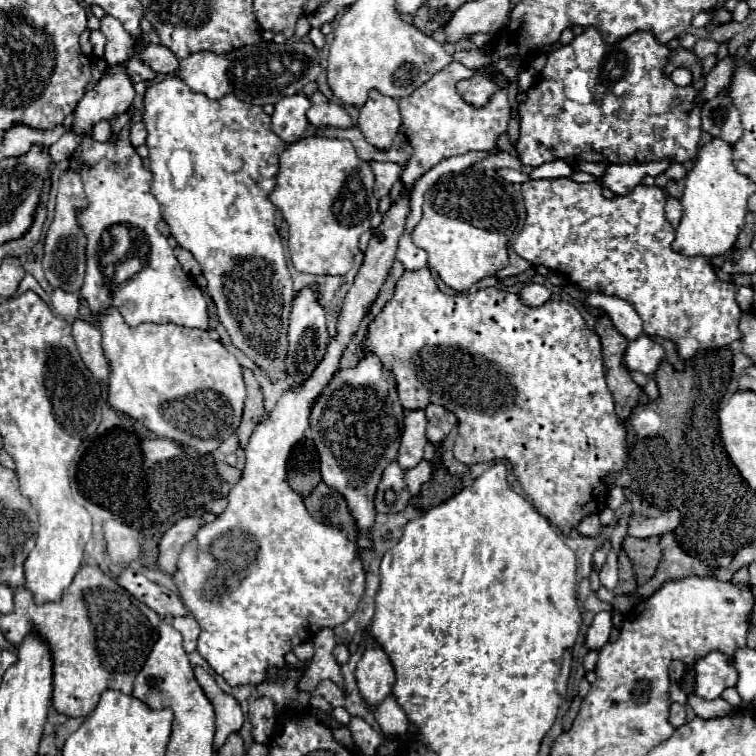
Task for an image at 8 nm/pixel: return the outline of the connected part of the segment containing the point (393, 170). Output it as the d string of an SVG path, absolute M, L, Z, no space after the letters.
M371 162L371 170L375 174L375 196L383 198L399 178L401 166L395 162Z

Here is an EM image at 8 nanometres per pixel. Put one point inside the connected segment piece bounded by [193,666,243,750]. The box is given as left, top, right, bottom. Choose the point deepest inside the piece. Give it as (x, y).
(228, 717)

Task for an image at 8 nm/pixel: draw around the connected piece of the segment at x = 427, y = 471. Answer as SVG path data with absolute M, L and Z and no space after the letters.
M421 460L415 468L409 468L405 470L405 482L407 482L407 488L411 494L417 494L421 484L429 481L432 475L432 465L427 460Z

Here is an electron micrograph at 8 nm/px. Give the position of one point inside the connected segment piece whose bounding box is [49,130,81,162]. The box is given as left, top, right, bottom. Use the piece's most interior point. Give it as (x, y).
(64, 148)

